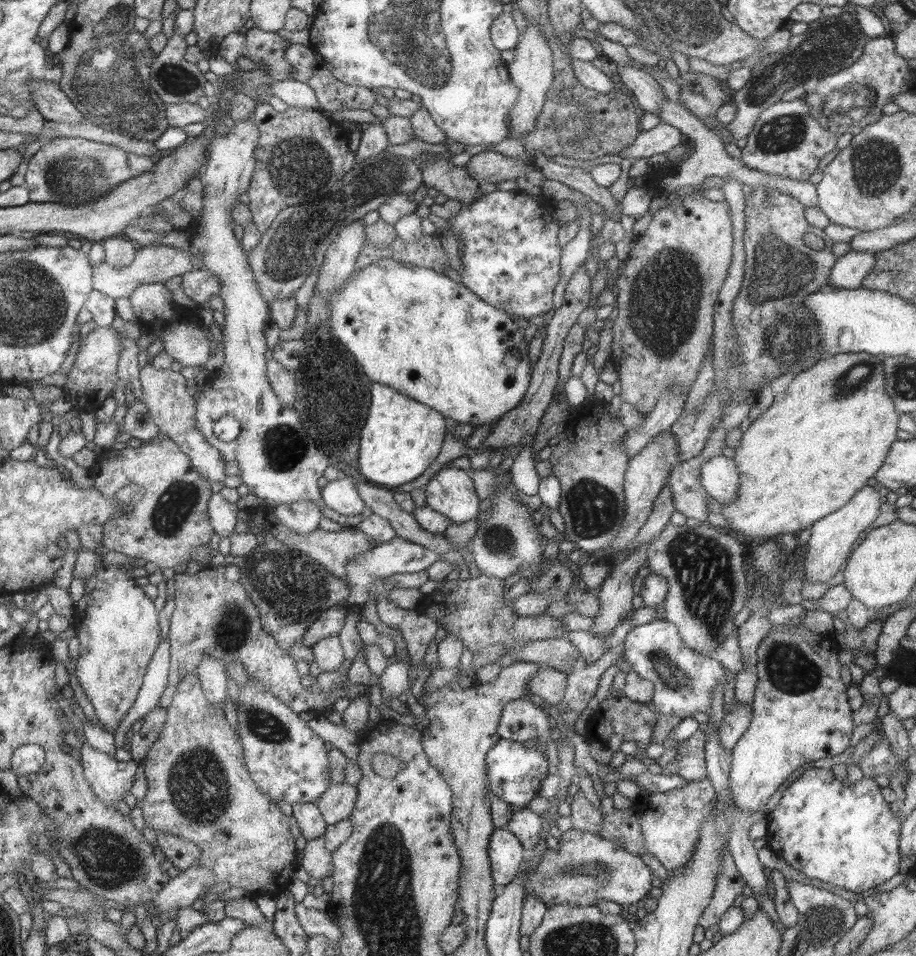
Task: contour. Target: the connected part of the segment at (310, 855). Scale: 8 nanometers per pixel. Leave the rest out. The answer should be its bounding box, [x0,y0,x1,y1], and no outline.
[301,835,334,880]

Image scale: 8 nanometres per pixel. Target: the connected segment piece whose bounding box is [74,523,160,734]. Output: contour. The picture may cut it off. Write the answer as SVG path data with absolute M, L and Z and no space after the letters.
M81 524L76 531L80 540L79 550L92 550L100 558L100 563L94 575L85 580L85 594L90 599L86 604L74 604L74 628L80 643L74 672L84 694L93 704L98 717L97 724L114 734L134 706L148 664L160 644L158 610L154 601L146 598L141 586L132 580L130 570L121 566L123 564L103 565L104 557L99 554L99 550L95 551L104 539L103 525Z

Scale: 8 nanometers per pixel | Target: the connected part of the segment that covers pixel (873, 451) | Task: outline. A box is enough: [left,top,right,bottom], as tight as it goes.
[721,353,898,544]

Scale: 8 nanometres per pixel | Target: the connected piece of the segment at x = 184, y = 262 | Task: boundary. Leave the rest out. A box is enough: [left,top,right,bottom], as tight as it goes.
[94,244,201,299]

